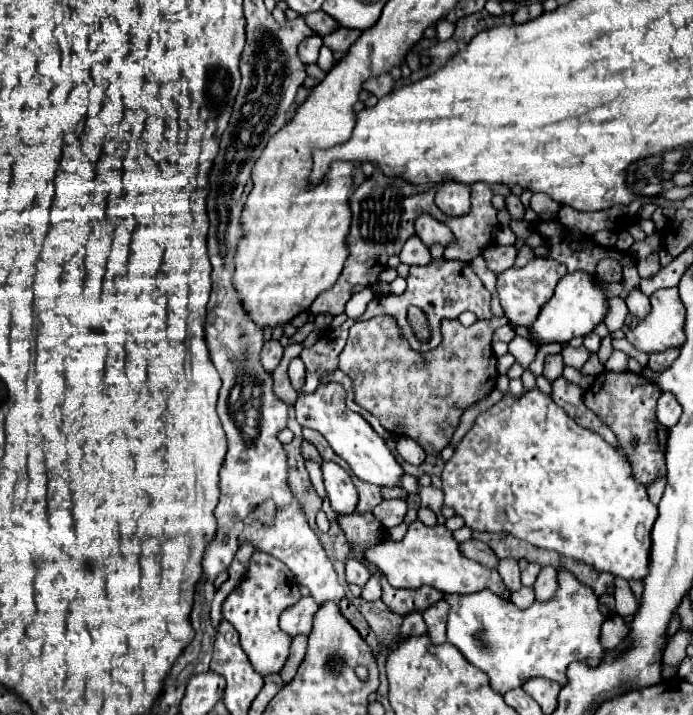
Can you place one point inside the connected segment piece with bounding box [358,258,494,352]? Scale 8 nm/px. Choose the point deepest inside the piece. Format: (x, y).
(428, 286)

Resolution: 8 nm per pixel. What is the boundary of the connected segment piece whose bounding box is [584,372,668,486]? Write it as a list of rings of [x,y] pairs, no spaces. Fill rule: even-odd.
[[[602,372],[584,394],[584,404],[616,434],[620,454],[630,462],[634,478],[650,486],[654,480],[666,476],[666,440],[668,428],[656,418],[656,400],[662,390],[634,372]]]

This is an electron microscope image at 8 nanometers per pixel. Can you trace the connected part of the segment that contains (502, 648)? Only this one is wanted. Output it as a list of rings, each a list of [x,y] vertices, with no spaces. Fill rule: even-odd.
[[[558,570],[558,582],[560,590],[556,592],[556,598],[552,598],[552,602],[534,602],[526,610],[518,610],[512,602],[502,600],[490,590],[476,594],[444,594],[450,604],[448,642],[454,644],[472,666],[476,666],[490,678],[492,690],[504,694],[506,690],[522,686],[522,682],[532,676],[544,676],[564,684],[566,668],[570,662],[600,658],[600,654],[604,652],[604,646],[598,642],[600,626],[604,622],[604,616],[598,610],[598,598],[592,594],[592,590],[588,590],[588,586],[580,586],[580,582],[572,578],[572,574],[564,574],[564,570]]]

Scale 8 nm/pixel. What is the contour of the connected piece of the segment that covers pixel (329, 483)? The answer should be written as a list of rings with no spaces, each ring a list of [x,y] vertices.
[[[324,460],[320,464],[320,470],[322,470],[322,478],[324,478],[326,496],[334,508],[334,512],[352,514],[356,508],[356,502],[358,502],[358,494],[350,480],[350,474],[330,460]]]

